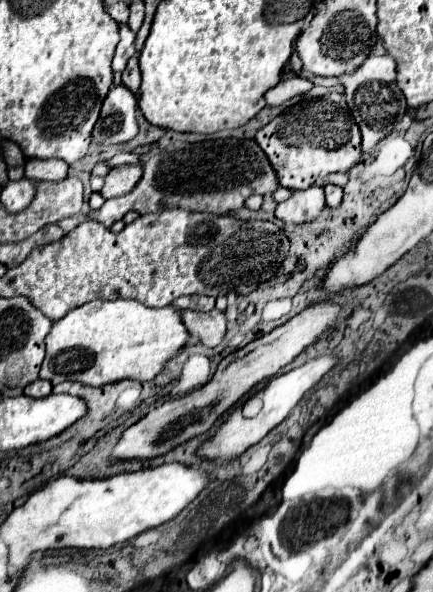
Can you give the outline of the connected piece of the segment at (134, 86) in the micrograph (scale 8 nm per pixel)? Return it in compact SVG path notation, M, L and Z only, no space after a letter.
M131 57L125 71L123 71L123 85L129 87L133 93L137 93L139 91L139 79L141 79L141 75L139 75L139 59Z

